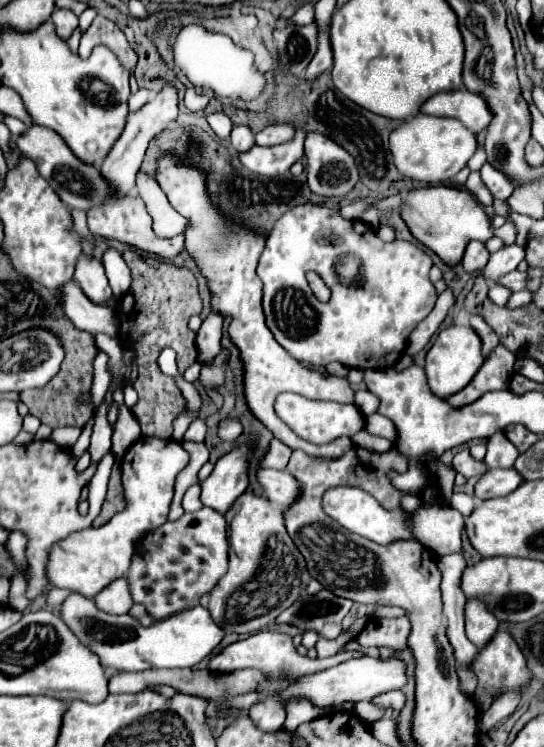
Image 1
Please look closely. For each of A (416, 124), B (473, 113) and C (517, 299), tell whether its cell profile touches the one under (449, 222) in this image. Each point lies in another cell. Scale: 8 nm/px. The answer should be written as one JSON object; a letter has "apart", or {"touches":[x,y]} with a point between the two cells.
{"A":{"touches":[438,184]},"B":"apart","C":"apart"}

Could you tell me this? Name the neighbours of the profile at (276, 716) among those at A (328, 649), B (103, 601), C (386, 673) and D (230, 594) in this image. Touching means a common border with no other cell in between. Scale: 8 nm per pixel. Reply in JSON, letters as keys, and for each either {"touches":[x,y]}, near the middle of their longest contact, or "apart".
{"A":"apart","B":"apart","C":{"touches":[280,699]},"D":"apart"}

